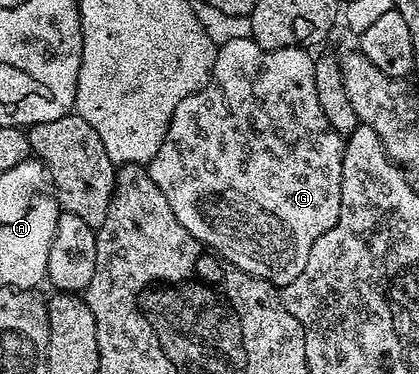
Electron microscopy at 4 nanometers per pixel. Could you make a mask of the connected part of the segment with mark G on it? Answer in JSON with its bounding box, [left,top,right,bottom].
[148,38,344,289]

